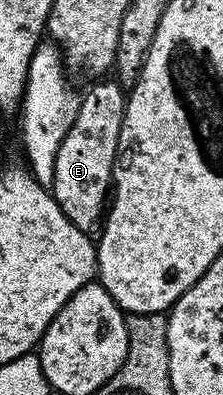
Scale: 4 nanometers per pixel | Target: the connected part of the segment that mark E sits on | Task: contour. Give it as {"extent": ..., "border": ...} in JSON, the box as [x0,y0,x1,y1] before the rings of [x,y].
{"extent":[52,79,128,239],"border":[[[106,79],[95,80],[98,82],[87,93],[81,94],[76,123],[72,123],[68,135],[64,135],[64,143],[60,143],[60,151],[56,151],[56,175],[52,186],[60,211],[64,211],[64,215],[68,215],[68,219],[92,239],[101,234],[104,214],[108,209],[114,166],[118,160],[120,127],[128,96],[127,90],[117,80],[102,80]]]}

